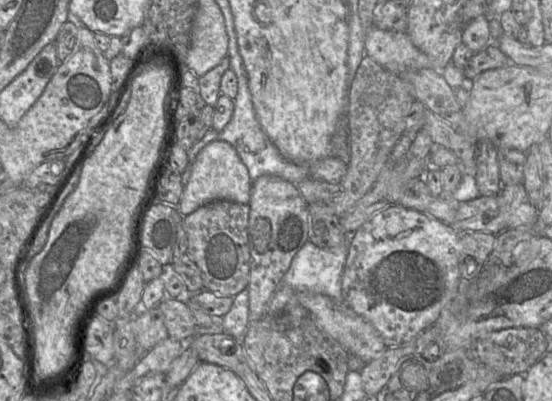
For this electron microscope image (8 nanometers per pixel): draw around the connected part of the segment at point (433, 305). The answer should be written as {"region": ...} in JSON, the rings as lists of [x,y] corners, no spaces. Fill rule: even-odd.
{"region":[[[391,204],[374,214],[349,235],[348,253],[342,274],[344,303],[377,330],[387,348],[409,343],[431,327],[441,311],[455,298],[460,283],[460,233],[451,225],[400,204]]]}

